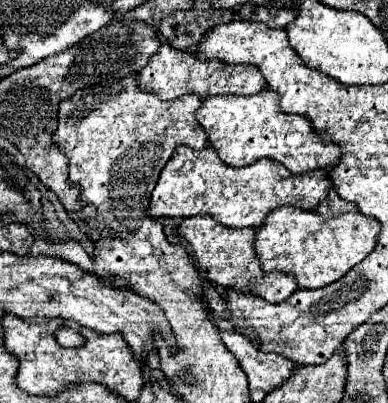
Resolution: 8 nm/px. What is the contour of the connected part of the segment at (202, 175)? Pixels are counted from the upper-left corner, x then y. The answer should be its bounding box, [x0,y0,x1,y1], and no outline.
[149,146,331,228]

